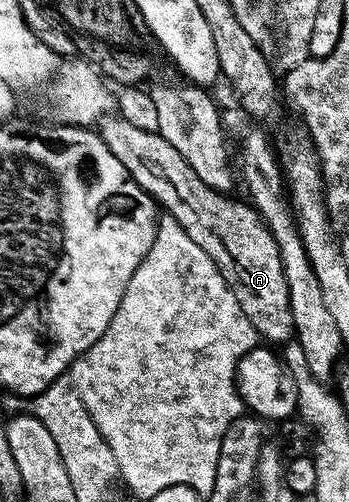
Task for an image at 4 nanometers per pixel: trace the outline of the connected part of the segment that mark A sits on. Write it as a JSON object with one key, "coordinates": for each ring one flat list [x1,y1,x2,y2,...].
{"coordinates":[[120,115,102,116,99,121,99,132,103,143,107,143,111,155,115,155,119,163,123,163,123,167,135,184,152,195,158,206,168,216,173,217,179,223,179,227,183,227,183,231,187,231,187,235,191,235,191,239,195,239,195,243,203,247,203,251,207,251,209,258,219,267,227,287,231,287,235,299,239,299,243,315,247,315,247,319,251,319,251,323,257,328,258,338,292,342,295,328,279,247,265,225,264,219,252,204,244,200,236,201,233,195,226,195,218,189,207,187,207,183,203,183,203,179,199,179,195,171,191,171,187,159,183,159,183,155,179,155,179,151,175,151,175,147,171,147,171,143,167,143,167,139,163,139,163,135,159,132,139,131,139,127,131,127,131,123,124,121]]}

